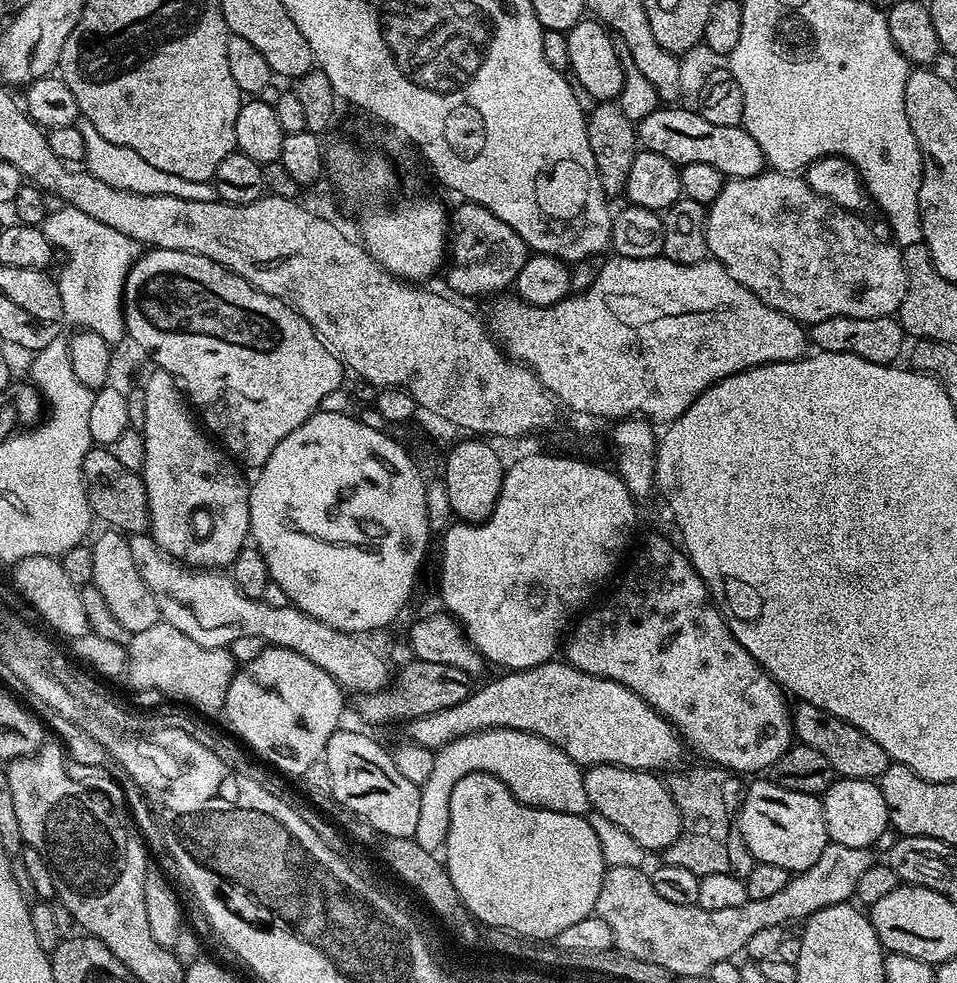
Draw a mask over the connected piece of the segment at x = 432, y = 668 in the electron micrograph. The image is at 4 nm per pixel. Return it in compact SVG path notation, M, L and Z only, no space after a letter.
M413 658L399 669L400 681L396 688L389 686L383 692L362 692L355 697L356 712L368 724L392 724L395 720L407 722L416 720L450 706L458 706L474 691L473 677L450 665L435 665Z

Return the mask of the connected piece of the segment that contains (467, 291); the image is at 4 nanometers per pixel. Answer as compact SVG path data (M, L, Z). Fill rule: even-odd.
M468 201L460 204L450 216L446 266L449 286L456 293L470 298L494 294L506 287L509 289L528 261L530 249L506 222L491 214L490 210Z

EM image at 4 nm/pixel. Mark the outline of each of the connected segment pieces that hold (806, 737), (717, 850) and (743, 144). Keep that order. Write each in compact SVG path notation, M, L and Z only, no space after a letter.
M803 702L797 703L791 709L791 713L795 739L799 743L818 750L818 754L823 754L826 762L830 762L830 766L836 771L837 777L846 780L875 781L884 773L886 757L882 746L878 746L874 738L862 734L858 726L850 726L850 722L842 722L834 718L834 714Z
M719 766L700 767L704 768L673 771L673 776L667 777L668 790L680 811L680 833L676 841L664 849L663 863L682 866L682 870L690 870L699 877L734 874L734 878L744 880L750 874L754 861L740 833L741 777Z
M661 106L654 114L646 114L638 122L638 140L643 151L662 154L662 158L670 158L677 166L690 162L706 162L706 166L714 166L726 178L754 178L765 171L764 155L750 138L745 128L734 126L714 126L700 116L699 111L688 108L672 108L676 106Z

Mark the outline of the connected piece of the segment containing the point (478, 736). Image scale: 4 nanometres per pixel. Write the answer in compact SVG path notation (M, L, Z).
M487 728L485 732L471 732L469 736L459 736L436 752L434 770L431 772L430 778L426 778L426 782L420 785L418 830L414 837L414 844L421 853L439 853L443 849L450 822L450 794L454 794L454 786L458 786L459 780L466 778L466 774L474 774L475 772L494 774L512 791L514 798L518 798L523 804L554 810L562 814L583 817L589 815L590 805L586 798L584 772L581 765L573 762L566 754L562 754L562 750L558 750L558 746L546 742L546 738L538 738L538 734L530 734L513 728Z

